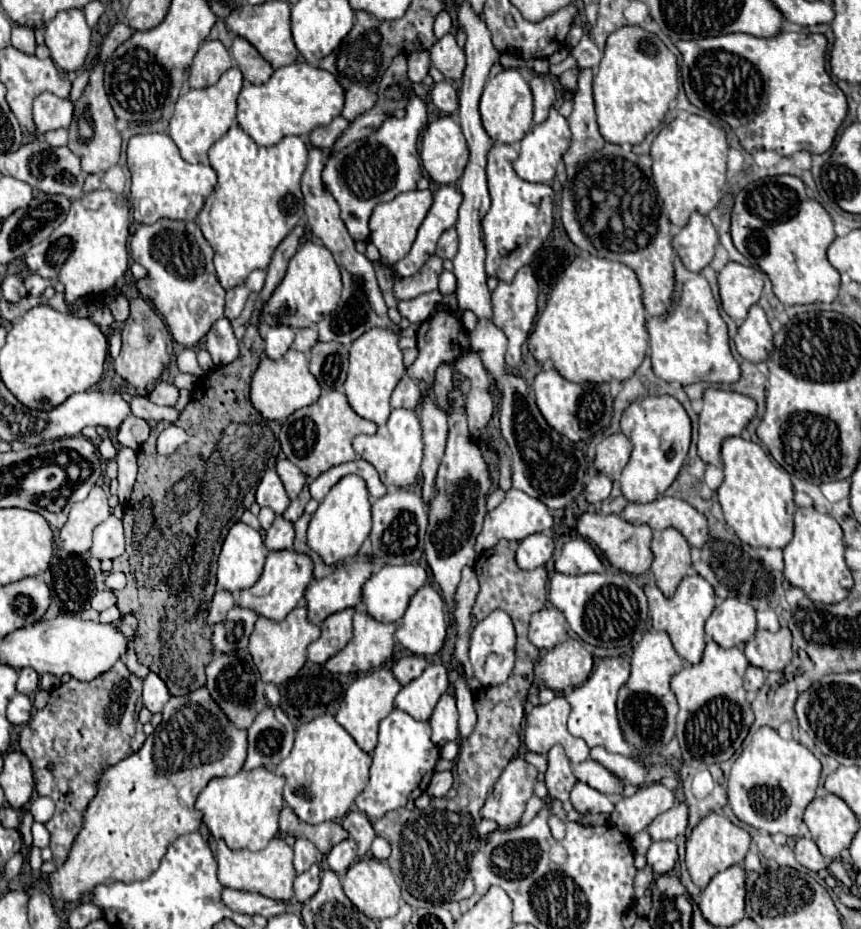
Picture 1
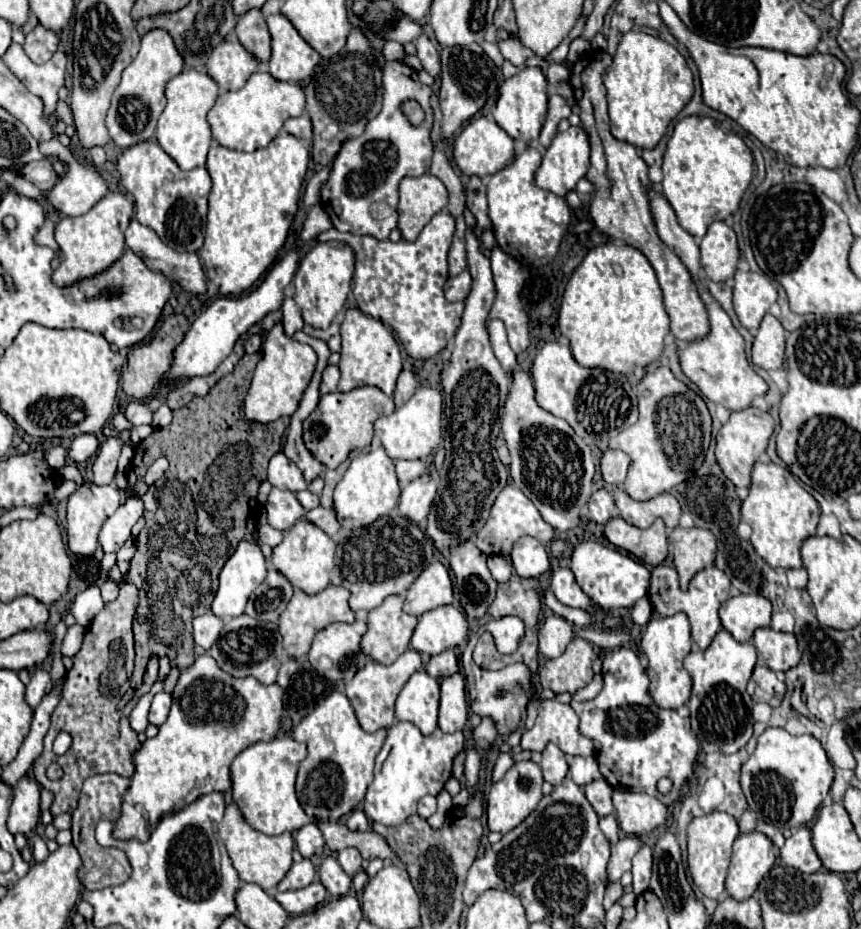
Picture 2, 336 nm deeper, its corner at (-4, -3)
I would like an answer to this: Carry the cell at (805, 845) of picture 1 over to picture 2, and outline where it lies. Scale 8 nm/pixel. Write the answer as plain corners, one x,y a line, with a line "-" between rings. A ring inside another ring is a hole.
799,828
795,830
787,840
785,844
781,846
781,860
795,868
795,870
801,870
805,874
811,874
811,872
817,872
823,868
817,852
813,850
813,844
811,844
811,832
807,828

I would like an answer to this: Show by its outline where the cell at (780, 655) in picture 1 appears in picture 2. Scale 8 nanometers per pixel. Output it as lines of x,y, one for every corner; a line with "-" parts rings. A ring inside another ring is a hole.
759,628
753,634
753,644
767,668
775,672
787,672
801,660
801,652
797,648
797,640
793,634
775,632
771,628

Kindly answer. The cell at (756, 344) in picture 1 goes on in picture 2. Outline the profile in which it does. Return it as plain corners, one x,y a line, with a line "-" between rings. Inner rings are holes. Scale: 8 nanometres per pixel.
767,314
753,340
751,360
755,366
765,370
777,370
785,362
785,328
783,324

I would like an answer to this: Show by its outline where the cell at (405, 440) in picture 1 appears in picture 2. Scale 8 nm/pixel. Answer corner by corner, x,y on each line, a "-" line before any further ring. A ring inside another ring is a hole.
419,386
407,404
403,404
389,416
381,416
375,422
375,434
379,434
383,448
393,460
427,458
441,442
441,414
443,414
441,390
431,386

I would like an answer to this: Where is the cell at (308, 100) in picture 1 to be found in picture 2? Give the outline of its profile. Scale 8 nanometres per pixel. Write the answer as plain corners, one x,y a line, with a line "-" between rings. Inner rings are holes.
255,72
241,90
221,92
215,106
207,114
213,140
225,148
253,152
267,146
289,116
305,112
305,92
295,82
279,82
269,72

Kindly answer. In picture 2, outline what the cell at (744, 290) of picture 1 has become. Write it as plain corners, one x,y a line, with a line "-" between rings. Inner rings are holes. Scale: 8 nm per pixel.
741,270
735,272
733,306
747,330
755,332
759,328
773,302
777,302
777,288
765,274

